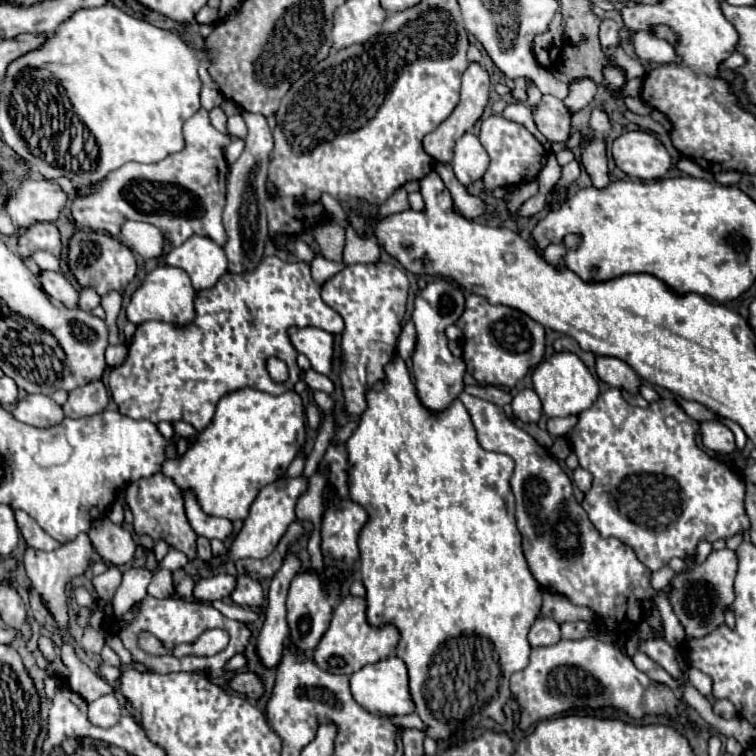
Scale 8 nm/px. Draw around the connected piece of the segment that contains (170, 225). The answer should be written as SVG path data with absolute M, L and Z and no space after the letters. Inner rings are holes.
M204 108L184 124L184 138L184 150L174 152L156 164L128 162L116 172L110 172L106 180L102 180L102 188L98 192L84 194L72 202L70 210L74 220L86 228L120 236L120 224L130 218L158 226L170 236L174 246L180 246L194 234L224 246L226 232L222 226L222 208L228 172L224 148L230 144L230 138L212 126Z

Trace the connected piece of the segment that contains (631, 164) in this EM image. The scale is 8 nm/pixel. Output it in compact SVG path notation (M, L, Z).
M644 130L618 136L612 146L612 156L622 172L640 180L658 180L672 164L664 144L654 134Z

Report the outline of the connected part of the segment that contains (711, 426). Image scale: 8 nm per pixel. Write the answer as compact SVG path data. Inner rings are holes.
M700 422L702 426L702 444L704 448L716 454L730 454L736 450L734 434L730 428L718 422Z

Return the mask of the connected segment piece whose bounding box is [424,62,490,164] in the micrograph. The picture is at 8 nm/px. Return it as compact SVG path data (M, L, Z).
M472 62L472 64L466 68L464 76L462 76L462 96L460 96L458 106L454 108L454 112L452 112L434 132L430 132L428 136L424 136L424 150L426 150L426 154L428 154L436 164L448 164L448 162L452 160L452 150L454 150L456 140L458 140L464 132L468 132L468 130L476 124L476 120L482 116L484 106L486 106L486 102L488 102L488 92L490 92L490 78L488 78L486 70L484 70L480 64Z

